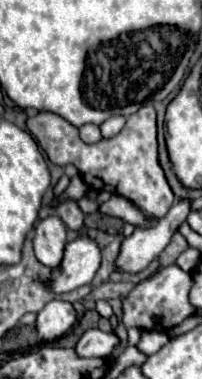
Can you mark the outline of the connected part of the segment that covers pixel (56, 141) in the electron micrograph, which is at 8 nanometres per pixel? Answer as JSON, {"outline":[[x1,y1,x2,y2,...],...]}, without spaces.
{"outline":[[142,105,132,117,128,117,124,129,118,135,112,139,100,139,92,145,80,139,78,127,70,125,56,113,38,113,36,117,28,117,26,125,38,145,46,151,48,159,62,167,72,163,90,189,122,195,148,215,156,219,166,217,174,203,174,193,158,161,158,125,154,105]]}

